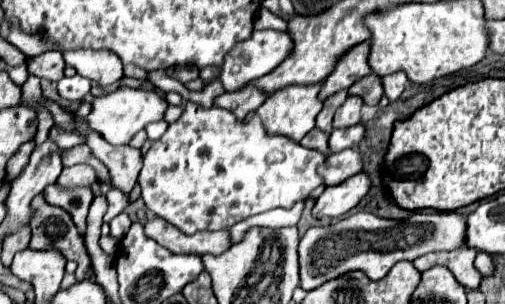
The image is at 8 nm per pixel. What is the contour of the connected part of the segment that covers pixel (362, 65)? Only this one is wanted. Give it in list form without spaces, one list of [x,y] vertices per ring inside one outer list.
[[[362,42],[360,46],[354,46],[344,60],[340,60],[334,68],[334,72],[324,80],[322,90],[320,90],[320,98],[326,100],[332,94],[350,88],[356,80],[372,74],[370,66],[368,66],[368,54],[370,54],[372,42]]]

